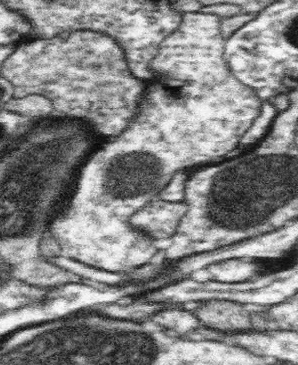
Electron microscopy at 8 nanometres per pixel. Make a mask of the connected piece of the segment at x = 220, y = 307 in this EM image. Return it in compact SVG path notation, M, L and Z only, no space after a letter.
M204 302L202 308L196 308L194 314L202 320L204 328L214 330L214 334L234 336L244 332L254 332L250 320L250 308L234 302Z

